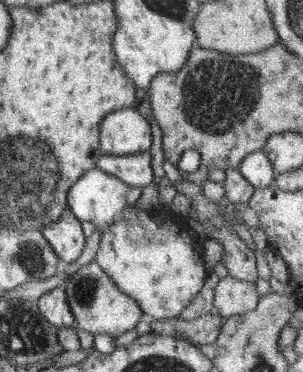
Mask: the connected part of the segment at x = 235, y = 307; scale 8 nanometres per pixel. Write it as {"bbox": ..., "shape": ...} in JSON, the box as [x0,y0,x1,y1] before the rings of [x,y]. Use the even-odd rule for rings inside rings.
{"bbox":[213,275,259,317],"shape":[[[228,275],[219,279],[213,303],[221,317],[237,317],[256,309],[259,298],[255,282],[240,282]]]}

